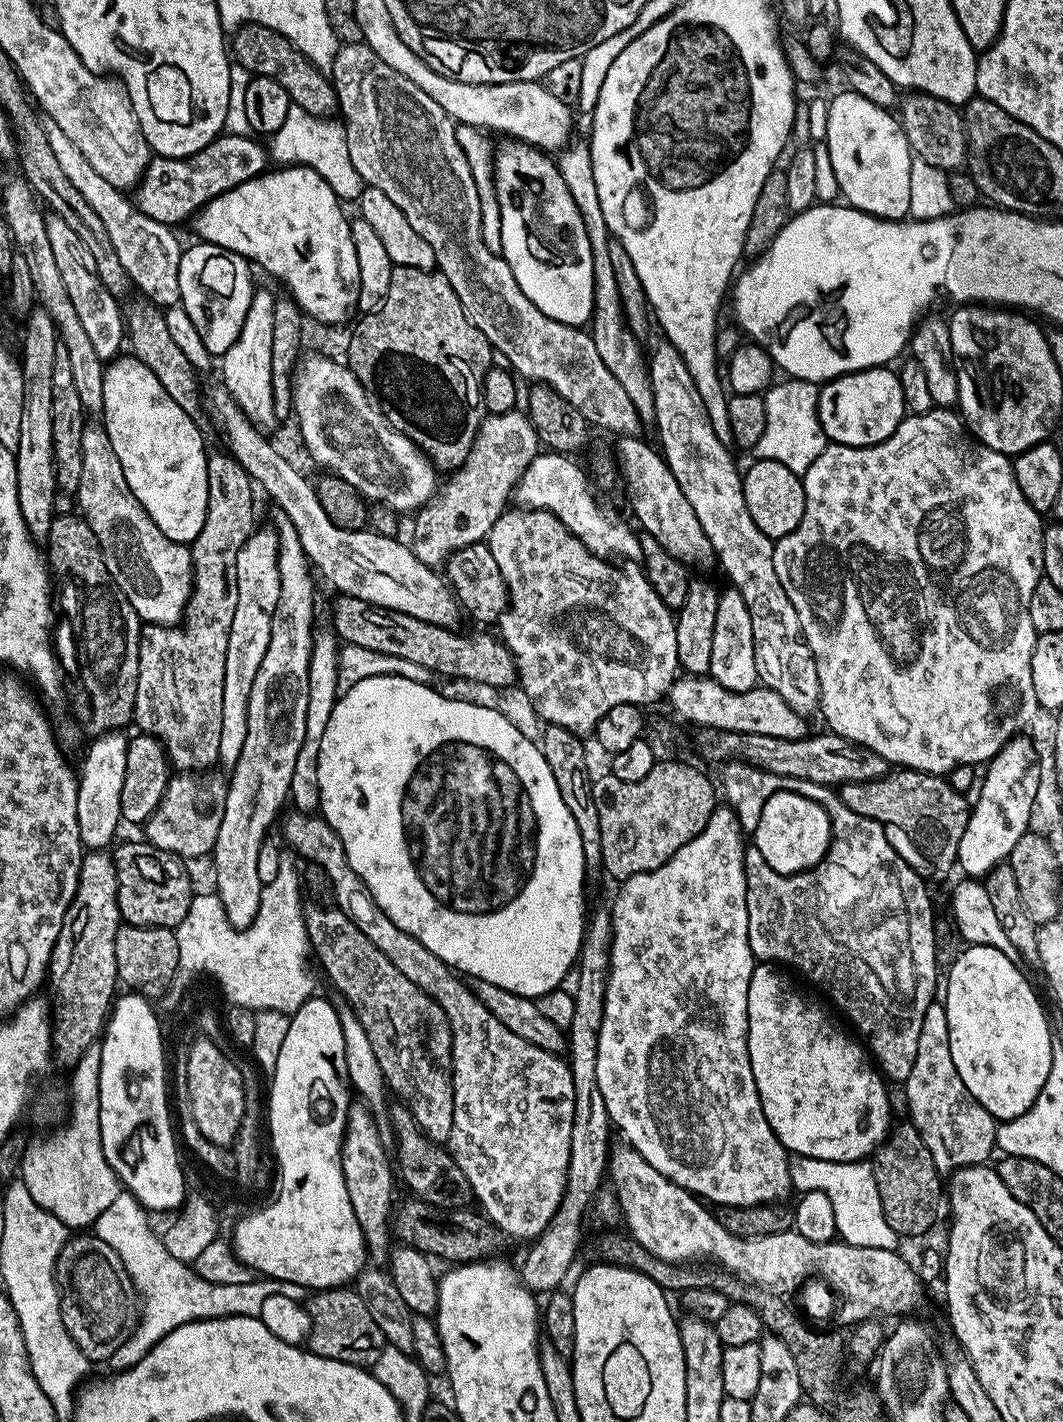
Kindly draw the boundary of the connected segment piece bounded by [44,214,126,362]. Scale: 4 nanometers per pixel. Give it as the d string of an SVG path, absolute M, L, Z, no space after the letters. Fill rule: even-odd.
M51 214L45 215L46 234L50 237L50 251L54 253L54 262L58 266L58 274L62 274L62 283L66 286L66 294L70 294L70 302L74 305L74 310L78 313L78 319L82 321L82 327L86 329L86 334L90 338L91 345L94 346L98 358L105 362L111 362L121 355L126 344L126 329L124 326L124 314L122 304L117 297L102 286L102 278L98 278L98 269L94 263L90 250L70 230L62 218Z

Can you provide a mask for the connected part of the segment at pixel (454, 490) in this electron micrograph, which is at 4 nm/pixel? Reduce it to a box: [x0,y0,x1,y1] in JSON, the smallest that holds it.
[410,411,541,569]

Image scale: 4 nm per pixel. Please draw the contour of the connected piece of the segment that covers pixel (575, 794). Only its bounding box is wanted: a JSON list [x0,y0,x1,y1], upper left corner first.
[539,724,604,882]

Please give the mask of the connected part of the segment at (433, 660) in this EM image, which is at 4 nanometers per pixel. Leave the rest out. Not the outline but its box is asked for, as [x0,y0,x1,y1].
[330,594,517,690]

